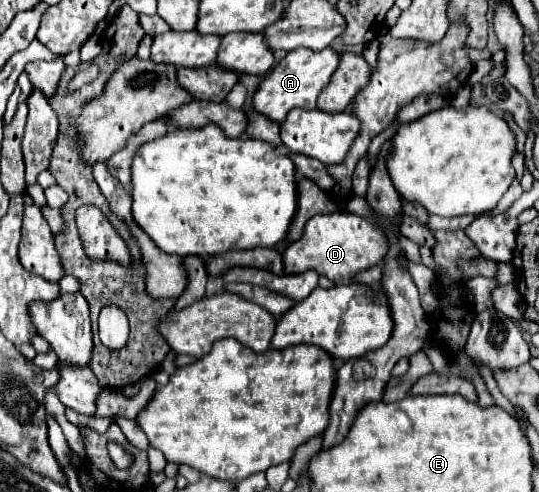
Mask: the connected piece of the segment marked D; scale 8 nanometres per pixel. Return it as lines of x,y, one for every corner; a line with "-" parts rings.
335,212
313,216
305,234
291,242
285,252
285,274
301,274
305,270
317,270
325,274
333,284
349,284
359,272
381,264
385,258
385,250
389,250
389,242
385,242
385,234
381,234
377,224
371,224
367,218
361,218
351,212

